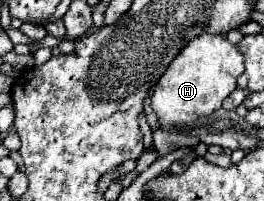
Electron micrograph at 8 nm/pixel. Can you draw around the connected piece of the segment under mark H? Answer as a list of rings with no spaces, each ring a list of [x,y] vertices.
[[[202,33],[194,37],[174,57],[172,65],[160,77],[152,95],[152,109],[162,129],[176,133],[176,127],[192,125],[200,117],[208,117],[222,107],[222,101],[236,89],[236,79],[244,73],[244,55],[224,35]]]

